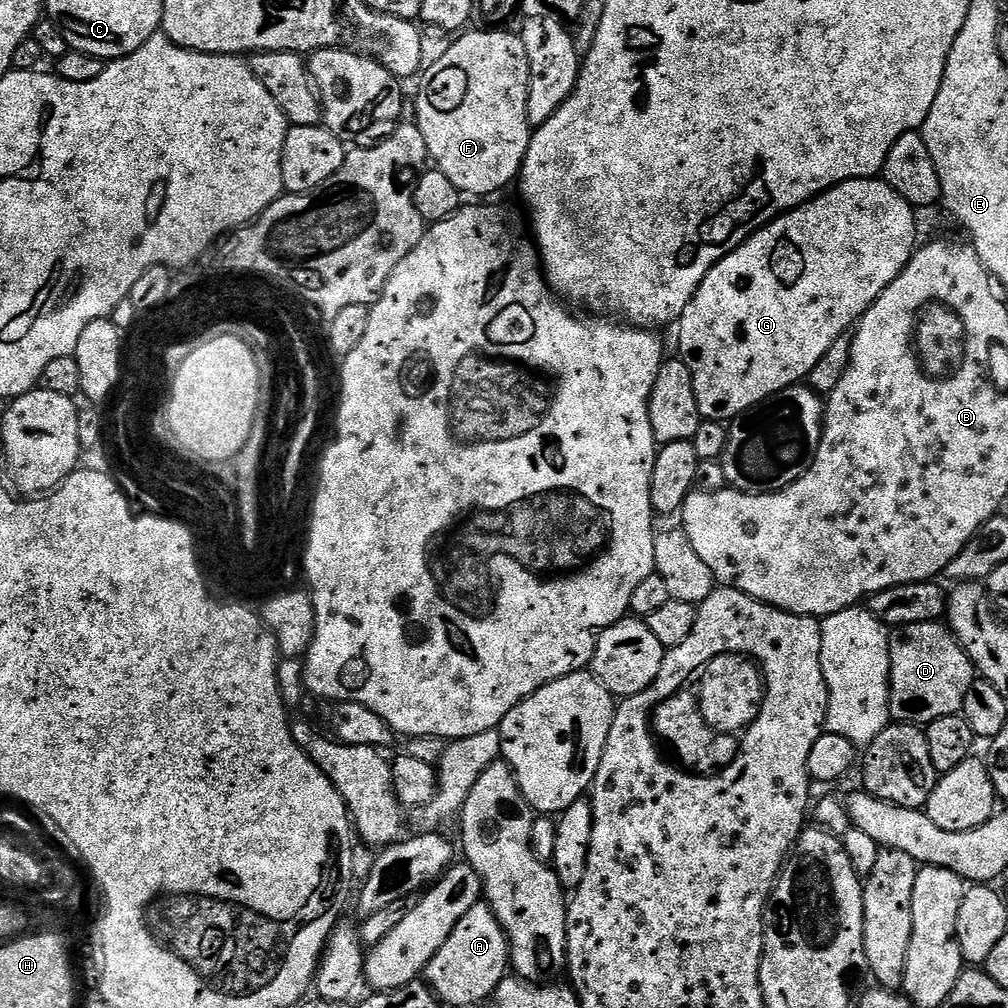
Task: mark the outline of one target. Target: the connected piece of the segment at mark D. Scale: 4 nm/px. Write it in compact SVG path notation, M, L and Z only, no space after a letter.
M940 622L931 624L907 624L895 629L888 637L890 646L890 710L892 720L897 724L926 726L943 716L963 713L966 690L976 679L978 673L966 654L964 647L956 641L951 628Z

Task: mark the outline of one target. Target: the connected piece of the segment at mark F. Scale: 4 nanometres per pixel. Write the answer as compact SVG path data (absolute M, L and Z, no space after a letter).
M484 30L488 32L465 31L457 35L456 40L432 65L427 65L420 84L420 93L416 96L416 116L414 122L426 138L431 163L462 194L468 192L472 198L492 198L508 183L515 181L524 164L526 152L530 150L534 131L528 117L530 102L530 58L526 46L519 35L507 30Z

